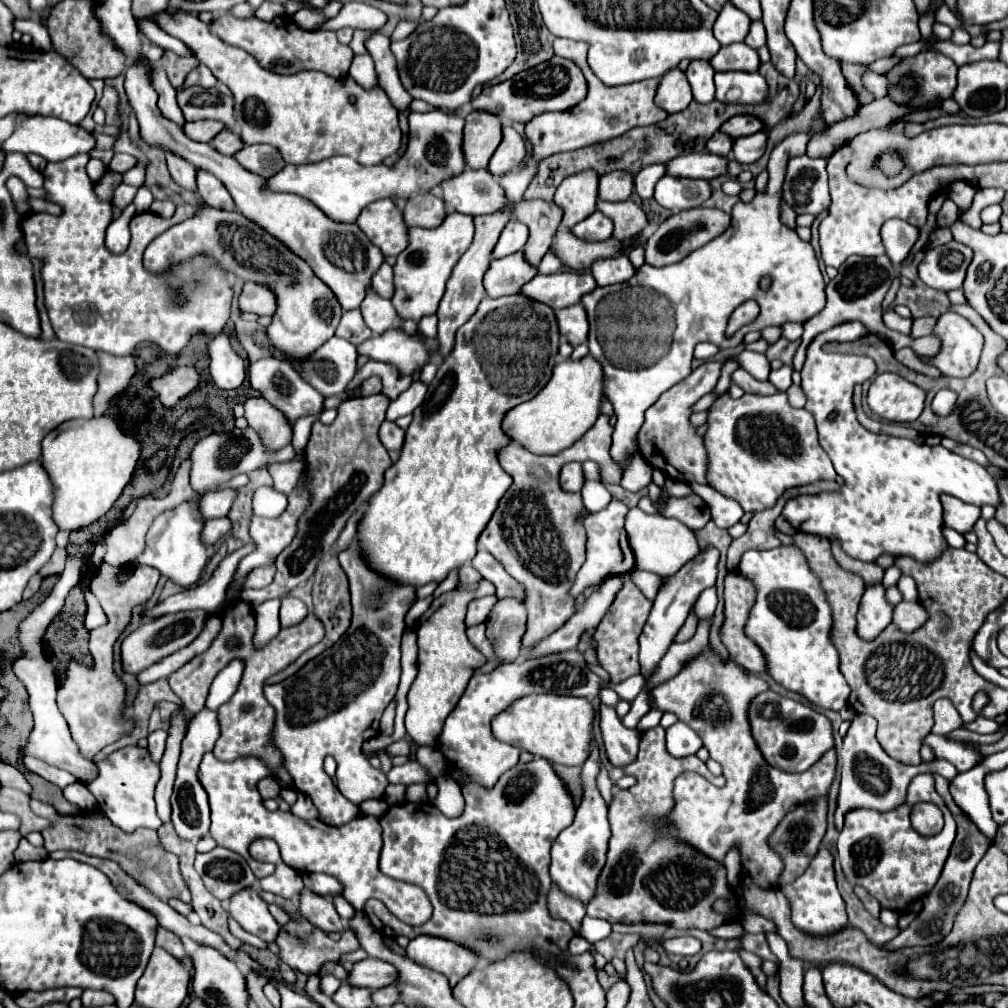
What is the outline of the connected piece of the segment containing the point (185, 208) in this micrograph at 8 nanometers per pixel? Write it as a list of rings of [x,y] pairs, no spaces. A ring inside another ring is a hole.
[[[81,154],[79,158],[67,158],[63,162],[47,164],[47,168],[43,170],[45,190],[49,192],[47,200],[63,206],[63,214],[51,216],[51,214],[43,214],[43,212],[35,212],[35,214],[27,214],[21,224],[29,256],[45,260],[41,276],[45,282],[45,304],[47,304],[47,312],[49,312],[55,336],[63,342],[79,344],[79,346],[93,348],[93,350],[103,350],[113,356],[129,356],[141,342],[153,342],[153,344],[161,346],[165,352],[175,354],[181,348],[185,348],[189,338],[195,334],[211,334],[211,336],[219,334],[223,330],[225,322],[229,320],[229,306],[231,306],[231,298],[233,298],[231,286],[227,282],[227,274],[223,274],[223,270],[219,270],[213,262],[207,262],[207,258],[203,258],[203,260],[199,258],[195,262],[185,262],[183,266],[177,266],[175,268],[177,274],[161,278],[161,276],[149,274],[141,264],[143,250],[147,248],[147,244],[153,238],[157,238],[159,234],[163,234],[169,226],[175,226],[175,224],[183,222],[185,218],[189,218],[195,212],[193,206],[191,204],[177,206],[177,210],[171,218],[161,218],[153,212],[135,214],[131,218],[129,248],[123,254],[111,254],[105,248],[105,230],[111,222],[111,204],[95,198],[93,182],[89,180],[89,176],[85,172],[87,162],[89,162],[89,156]],[[167,282],[171,282],[171,290],[179,288],[179,286],[185,290],[185,294],[187,294],[185,306],[175,308],[173,304],[169,304]]]

